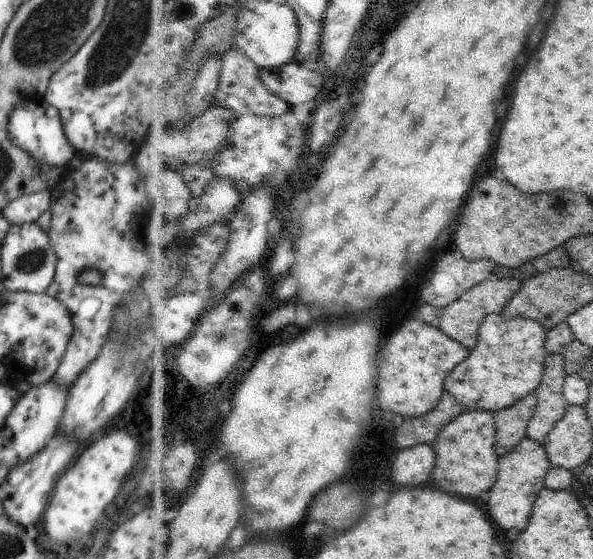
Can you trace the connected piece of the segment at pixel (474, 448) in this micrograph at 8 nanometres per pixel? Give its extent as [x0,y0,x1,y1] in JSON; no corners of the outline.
[433,410,501,501]

